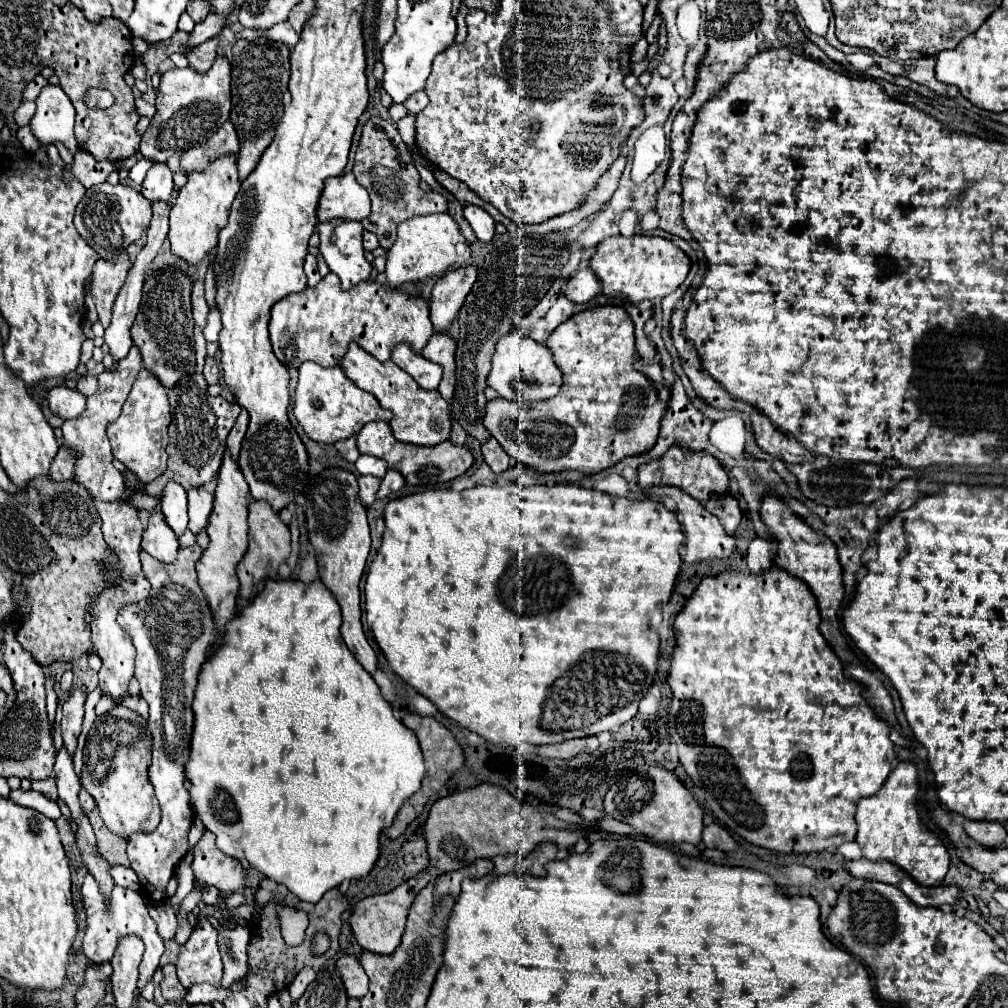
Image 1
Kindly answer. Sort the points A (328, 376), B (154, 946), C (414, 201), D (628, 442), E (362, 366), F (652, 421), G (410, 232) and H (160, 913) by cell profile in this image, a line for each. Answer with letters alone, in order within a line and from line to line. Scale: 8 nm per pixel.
A
B
C
D F
E
G
H

